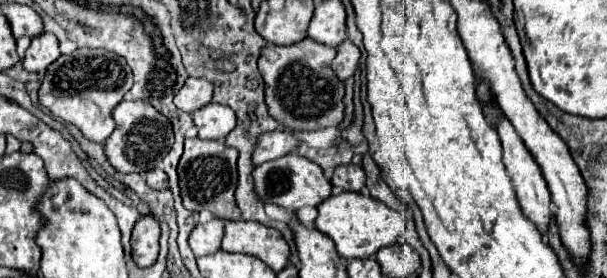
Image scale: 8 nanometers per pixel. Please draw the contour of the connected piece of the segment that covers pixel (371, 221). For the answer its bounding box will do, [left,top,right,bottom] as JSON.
[316,191,402,259]

